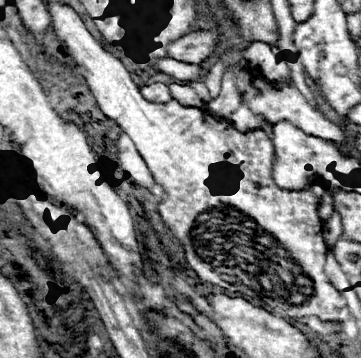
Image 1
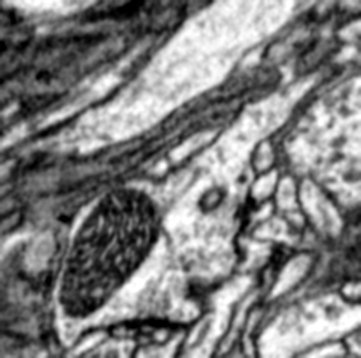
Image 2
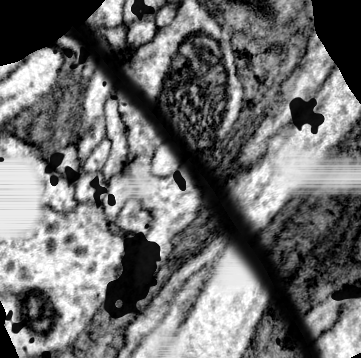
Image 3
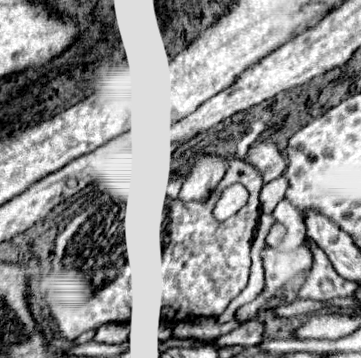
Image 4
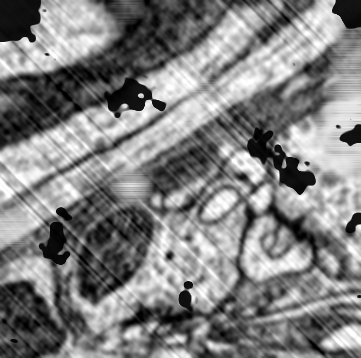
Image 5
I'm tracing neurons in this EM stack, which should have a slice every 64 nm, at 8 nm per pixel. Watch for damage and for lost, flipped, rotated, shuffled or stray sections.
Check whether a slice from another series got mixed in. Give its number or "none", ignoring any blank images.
none

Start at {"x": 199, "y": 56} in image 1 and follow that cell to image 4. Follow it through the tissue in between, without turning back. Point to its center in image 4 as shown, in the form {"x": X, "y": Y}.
{"x": 348, "y": 258}

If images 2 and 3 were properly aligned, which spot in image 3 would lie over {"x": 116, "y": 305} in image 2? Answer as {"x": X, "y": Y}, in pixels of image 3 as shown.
{"x": 160, "y": 54}

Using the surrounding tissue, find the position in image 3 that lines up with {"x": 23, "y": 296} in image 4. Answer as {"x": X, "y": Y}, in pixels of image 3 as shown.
{"x": 242, "y": 26}

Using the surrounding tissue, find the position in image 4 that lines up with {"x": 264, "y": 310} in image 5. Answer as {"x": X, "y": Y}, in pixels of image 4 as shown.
{"x": 283, "y": 309}

